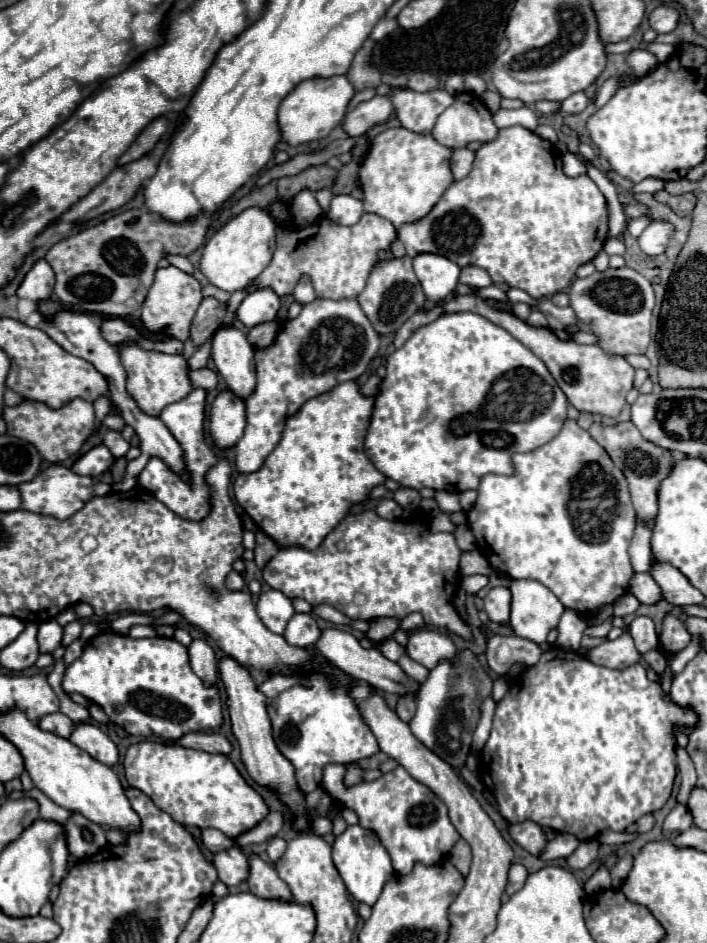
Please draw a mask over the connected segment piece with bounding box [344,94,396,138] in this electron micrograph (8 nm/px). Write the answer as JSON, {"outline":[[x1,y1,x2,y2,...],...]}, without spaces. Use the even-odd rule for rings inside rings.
{"outline":[[374,96,368,102,358,104,352,112,346,114,344,120,344,130,348,132,348,136,362,136,364,132,368,132,370,128,374,128,376,124,386,124,394,118,394,106,390,104,388,96]]}

